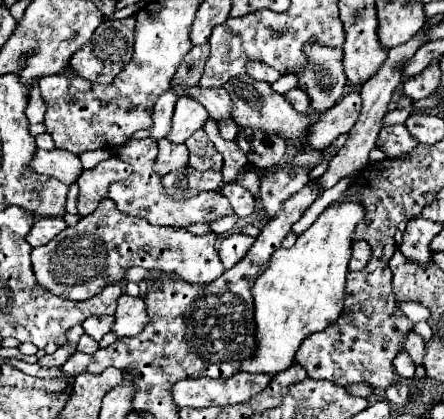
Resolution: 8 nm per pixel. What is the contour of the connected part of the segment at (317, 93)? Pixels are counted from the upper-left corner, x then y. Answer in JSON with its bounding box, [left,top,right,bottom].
[298,46,346,112]

